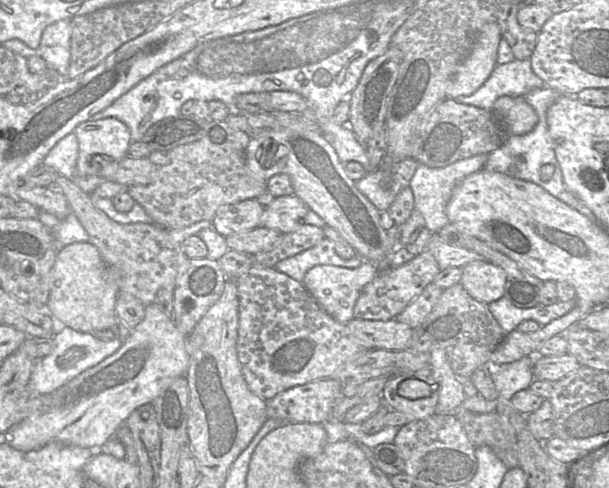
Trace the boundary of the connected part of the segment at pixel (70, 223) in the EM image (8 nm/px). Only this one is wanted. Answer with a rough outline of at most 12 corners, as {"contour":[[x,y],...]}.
{"contour":[[41,211],[37,219],[50,229],[59,250],[89,241],[73,213],[59,219]]}

